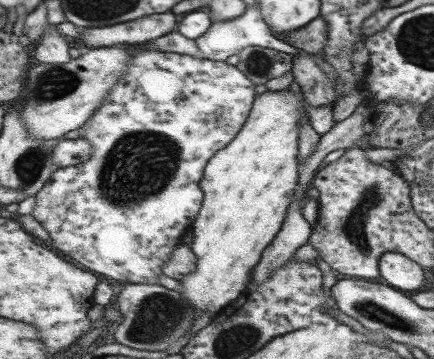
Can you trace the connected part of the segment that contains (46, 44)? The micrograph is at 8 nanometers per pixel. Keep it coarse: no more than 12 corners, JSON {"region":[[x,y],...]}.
{"region":[[48,26],[37,47],[40,63],[69,64],[68,38]]}

